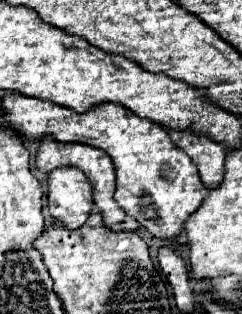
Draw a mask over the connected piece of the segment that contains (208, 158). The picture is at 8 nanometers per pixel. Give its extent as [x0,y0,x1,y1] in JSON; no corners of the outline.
[170,128,224,188]

